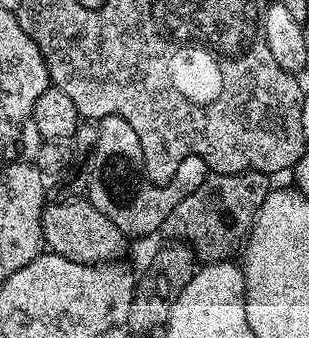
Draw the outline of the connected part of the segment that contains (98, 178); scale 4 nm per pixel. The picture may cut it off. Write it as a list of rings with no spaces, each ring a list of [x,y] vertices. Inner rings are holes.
[[[104,115],[98,126],[100,128],[96,131],[96,144],[92,147],[92,160],[88,163],[88,175],[86,174],[88,202],[94,205],[94,209],[98,209],[98,213],[110,217],[110,221],[118,225],[125,237],[159,232],[166,217],[170,217],[174,205],[178,205],[178,201],[194,193],[194,189],[206,181],[210,173],[206,161],[197,155],[186,157],[182,165],[178,165],[176,175],[169,183],[157,185],[150,182],[144,174],[142,145],[138,145],[134,128],[117,115]]]

